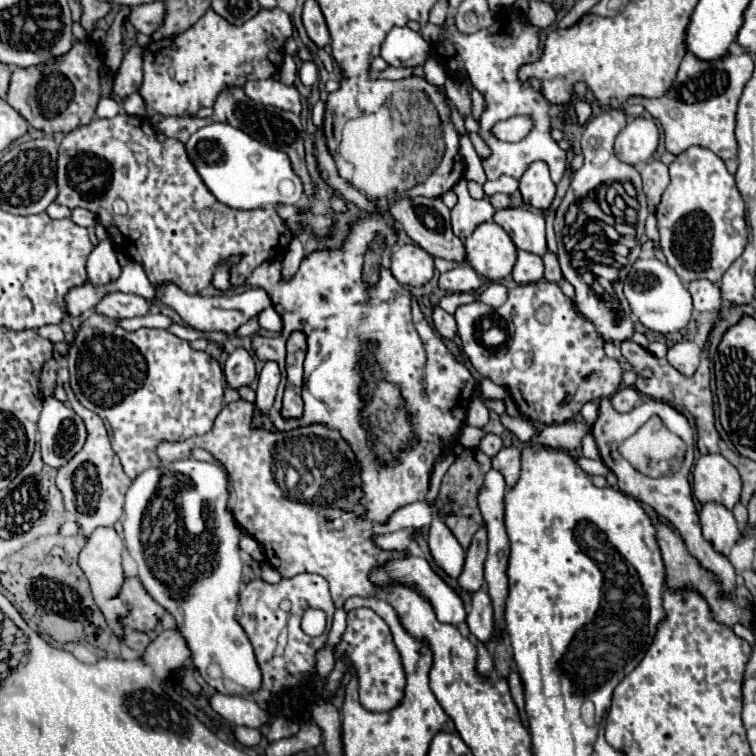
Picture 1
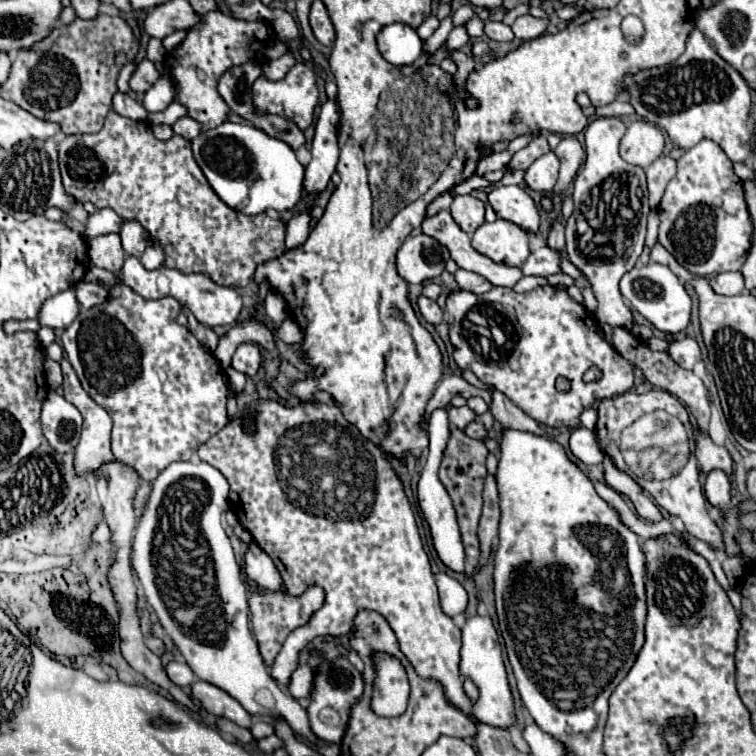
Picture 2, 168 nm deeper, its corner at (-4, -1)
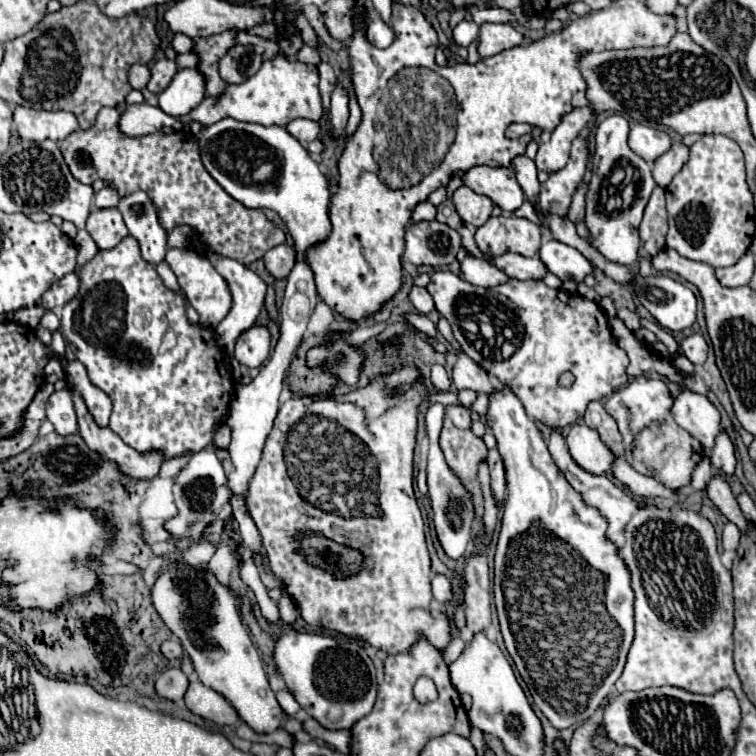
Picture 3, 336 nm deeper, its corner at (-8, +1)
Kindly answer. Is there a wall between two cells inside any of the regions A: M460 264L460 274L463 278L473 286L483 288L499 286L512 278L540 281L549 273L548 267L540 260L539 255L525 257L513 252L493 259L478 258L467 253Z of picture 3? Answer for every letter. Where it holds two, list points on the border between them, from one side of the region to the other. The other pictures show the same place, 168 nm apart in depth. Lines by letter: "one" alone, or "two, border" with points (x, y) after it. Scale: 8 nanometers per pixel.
A: two, border (491, 259), (493, 263), (511, 278)

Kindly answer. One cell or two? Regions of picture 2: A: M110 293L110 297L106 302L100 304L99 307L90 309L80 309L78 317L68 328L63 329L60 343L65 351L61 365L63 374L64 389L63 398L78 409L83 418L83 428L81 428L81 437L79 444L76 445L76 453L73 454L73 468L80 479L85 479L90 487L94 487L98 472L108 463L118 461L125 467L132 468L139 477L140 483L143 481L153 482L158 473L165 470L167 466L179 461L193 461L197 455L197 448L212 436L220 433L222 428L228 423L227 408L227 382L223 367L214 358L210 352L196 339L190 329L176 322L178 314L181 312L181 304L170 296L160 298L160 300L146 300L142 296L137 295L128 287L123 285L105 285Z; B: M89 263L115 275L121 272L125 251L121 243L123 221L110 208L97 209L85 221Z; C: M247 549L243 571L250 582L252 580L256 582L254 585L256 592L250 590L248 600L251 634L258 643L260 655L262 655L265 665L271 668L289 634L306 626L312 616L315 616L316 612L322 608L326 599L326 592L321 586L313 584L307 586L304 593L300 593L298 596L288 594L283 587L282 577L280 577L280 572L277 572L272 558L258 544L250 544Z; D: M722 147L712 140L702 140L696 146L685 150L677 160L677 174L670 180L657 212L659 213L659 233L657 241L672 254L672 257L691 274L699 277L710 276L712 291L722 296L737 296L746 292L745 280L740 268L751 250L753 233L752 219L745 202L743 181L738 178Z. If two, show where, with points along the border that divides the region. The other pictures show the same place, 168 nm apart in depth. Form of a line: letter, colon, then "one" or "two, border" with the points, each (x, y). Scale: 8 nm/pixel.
A: two, border (66, 354), (81, 387), (111, 419), (110, 449), (115, 460)
B: two, border (119, 234), (117, 232), (96, 235), (87, 239)
C: two, border (256, 588), (266, 590), (283, 588)
D: two, border (739, 271), (718, 272), (710, 277)

